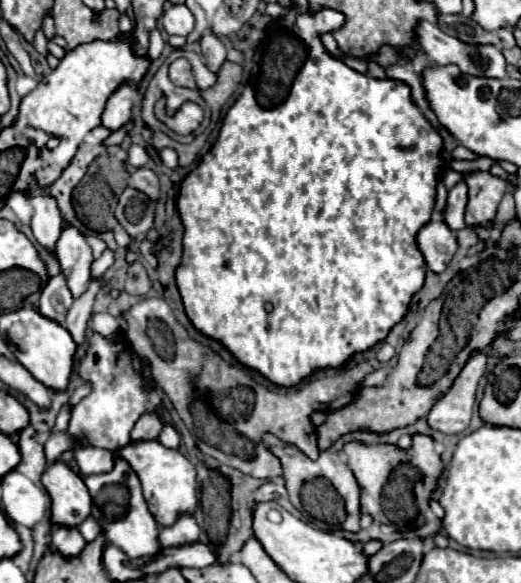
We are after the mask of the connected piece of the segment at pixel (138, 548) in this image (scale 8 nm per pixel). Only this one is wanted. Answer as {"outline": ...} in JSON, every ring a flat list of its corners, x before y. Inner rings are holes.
{"outline":[[115,456,115,466,107,474,97,474,97,476,87,476,85,484,93,496,93,500,101,500,101,508,97,508,97,518,101,520,103,534,109,544,121,548,129,558,141,558,149,556,153,552,159,552,161,546,157,544,157,522,151,516,147,502,141,492,139,478,135,470,121,458],[103,488,125,488,125,490,103,490]]}

